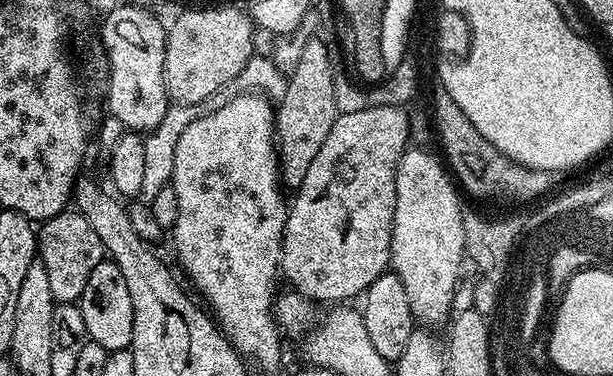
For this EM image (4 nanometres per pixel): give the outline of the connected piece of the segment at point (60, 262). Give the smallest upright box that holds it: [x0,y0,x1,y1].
[37,208,105,303]

